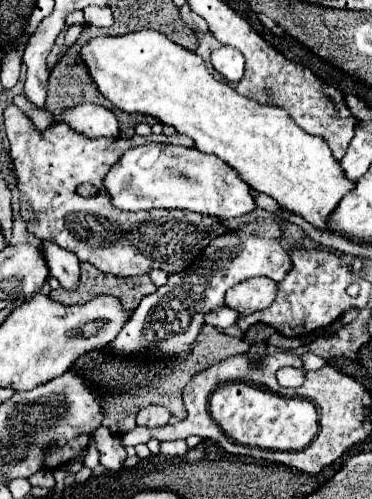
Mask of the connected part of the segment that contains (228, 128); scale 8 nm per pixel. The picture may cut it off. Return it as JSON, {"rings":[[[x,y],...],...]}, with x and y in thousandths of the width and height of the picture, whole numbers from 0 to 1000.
{"rings":[[[366,62],[333,74],[258,74],[220,94],[215,110],[237,130],[269,186],[306,214],[339,226],[409,230],[441,251],[473,255],[478,267],[522,279],[532,303],[591,315],[602,327],[629,335],[688,383],[726,391],[758,419],[823,439],[855,463],[887,459],[882,431],[909,415],[914,399],[957,375],[957,367],[925,351],[909,319],[898,319],[892,299],[871,279],[833,271],[785,246],[763,218],[742,210],[699,210],[683,198],[640,190],[618,170],[581,162],[538,110],[495,98],[489,90],[473,90],[435,66]]]}

